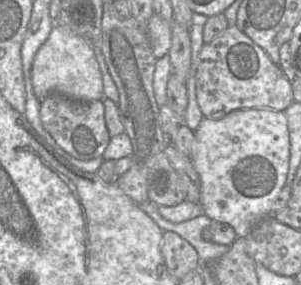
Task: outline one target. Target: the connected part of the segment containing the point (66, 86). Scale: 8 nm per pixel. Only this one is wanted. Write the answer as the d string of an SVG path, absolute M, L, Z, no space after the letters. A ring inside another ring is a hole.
M54 24L49 37L34 57L31 82L34 94L41 102L51 95L62 95L79 102L104 99L102 73L91 44L84 37L58 24Z

